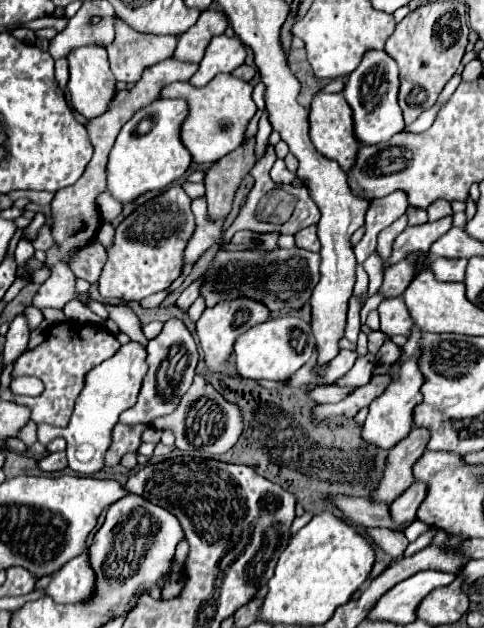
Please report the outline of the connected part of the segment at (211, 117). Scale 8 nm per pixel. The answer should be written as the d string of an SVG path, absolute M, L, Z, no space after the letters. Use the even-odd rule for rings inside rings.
M217 74L203 88L195 88L189 82L173 82L161 90L161 96L165 98L187 98L191 104L191 114L187 116L187 122L183 122L181 138L191 152L193 162L213 164L243 144L247 124L257 112L251 90L253 88L247 82L237 80L231 74Z

